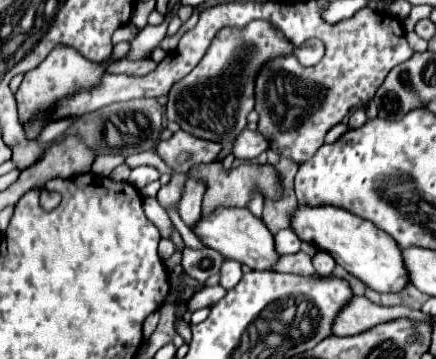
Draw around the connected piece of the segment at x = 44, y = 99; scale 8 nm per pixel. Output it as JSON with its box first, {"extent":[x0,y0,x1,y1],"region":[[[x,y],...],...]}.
{"extent":[16,46,108,122],"region":[[[56,46],[50,56],[34,70],[30,70],[28,74],[24,74],[24,80],[16,92],[16,102],[18,102],[18,114],[20,114],[20,122],[28,122],[34,116],[44,114],[46,110],[50,110],[52,106],[56,106],[58,100],[74,94],[76,90],[84,90],[90,88],[94,84],[100,82],[102,74],[106,72],[108,66],[104,64],[96,64],[86,60],[82,54],[78,54],[74,48],[68,46]]]}

